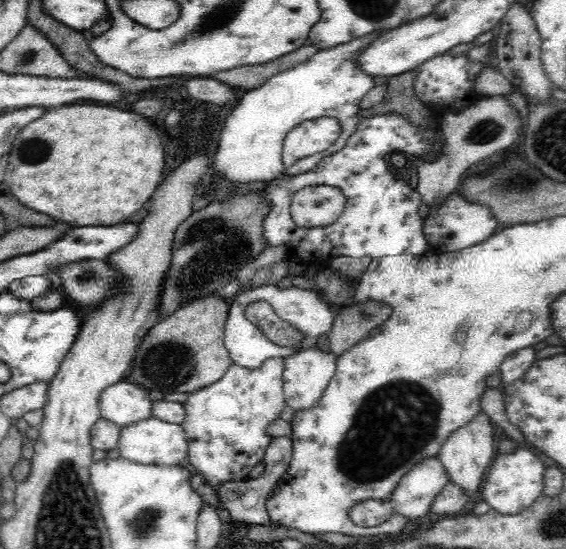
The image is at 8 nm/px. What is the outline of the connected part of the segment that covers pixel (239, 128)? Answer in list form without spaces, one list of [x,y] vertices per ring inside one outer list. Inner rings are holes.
[[[375,31],[369,33],[367,37],[359,37],[345,45],[319,51],[303,65],[295,65],[293,69],[271,77],[265,85],[245,91],[243,99],[225,119],[223,131],[219,133],[219,147],[215,153],[215,161],[211,163],[213,175],[221,181],[231,181],[237,185],[249,185],[257,181],[271,183],[285,173],[291,177],[305,175],[313,171],[325,157],[331,157],[333,153],[341,151],[361,121],[357,117],[361,111],[359,107],[361,99],[375,87],[373,77],[357,69],[355,55],[367,49],[369,43],[373,43],[383,33],[387,31]],[[321,117],[335,117],[339,121],[341,125],[339,139],[327,151],[303,157],[293,167],[285,169],[281,161],[281,151],[287,133],[293,127],[301,125],[303,121],[315,121]]]

